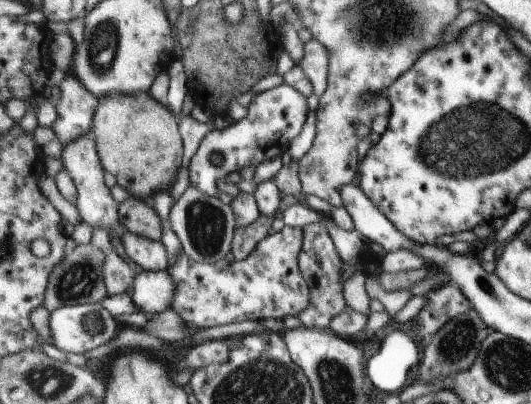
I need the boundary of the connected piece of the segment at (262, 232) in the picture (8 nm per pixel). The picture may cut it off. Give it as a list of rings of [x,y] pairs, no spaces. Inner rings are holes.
[[[261,214],[261,218],[250,226],[237,226],[232,248],[232,258],[245,260],[256,250],[258,244],[270,236],[274,218]]]

